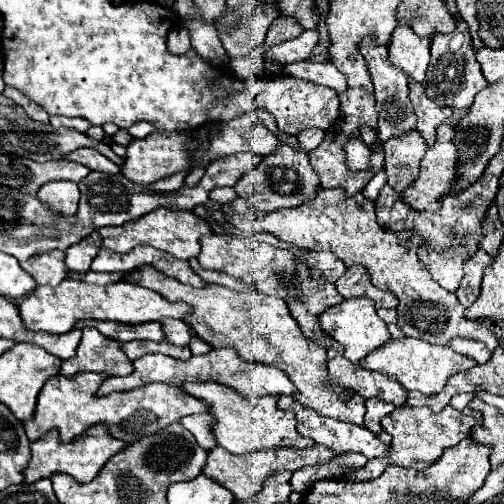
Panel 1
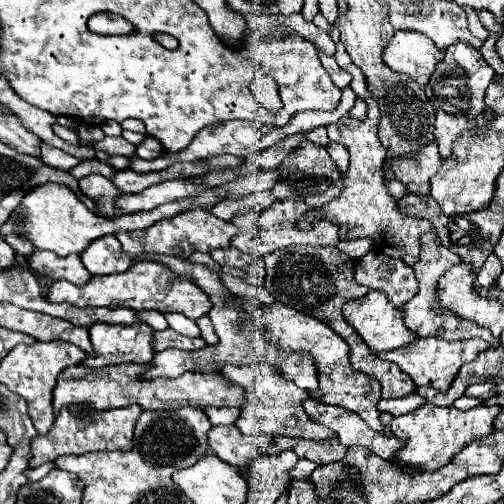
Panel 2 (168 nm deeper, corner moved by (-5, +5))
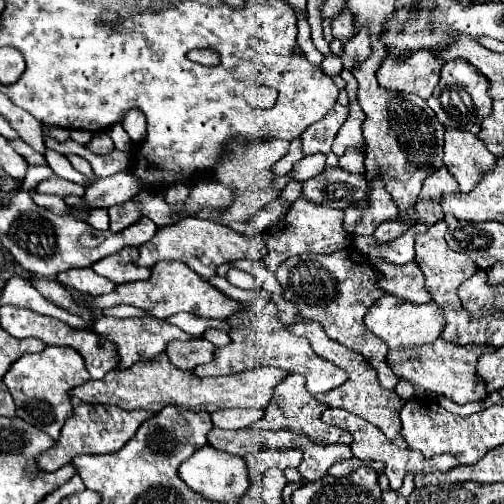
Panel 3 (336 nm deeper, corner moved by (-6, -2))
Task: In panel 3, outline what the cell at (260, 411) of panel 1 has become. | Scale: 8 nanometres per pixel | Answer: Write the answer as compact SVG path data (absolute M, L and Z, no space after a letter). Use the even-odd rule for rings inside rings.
M287 375L273 391L273 399L269 403L269 407L265 409L265 415L259 423L255 423L255 427L259 429L287 429L287 431L297 431L301 435L307 435L311 441L315 443L351 443L351 433L343 431L339 427L333 425L325 425L321 421L323 411L327 411L329 405L319 403L305 387L305 377L303 375Z

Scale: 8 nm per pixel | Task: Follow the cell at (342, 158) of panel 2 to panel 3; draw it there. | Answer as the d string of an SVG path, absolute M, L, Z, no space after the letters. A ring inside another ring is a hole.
M363 145L363 151L361 149L347 149L345 155L341 157L341 167L351 173L365 173L363 161L365 161L365 145Z

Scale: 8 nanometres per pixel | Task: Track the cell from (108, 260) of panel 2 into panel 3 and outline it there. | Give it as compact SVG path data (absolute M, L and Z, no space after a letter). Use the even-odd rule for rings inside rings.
M123 247L123 251L101 259L99 263L93 265L93 271L111 279L113 283L131 283L131 281L145 281L151 275L151 269L137 267L135 259L139 257L137 247Z

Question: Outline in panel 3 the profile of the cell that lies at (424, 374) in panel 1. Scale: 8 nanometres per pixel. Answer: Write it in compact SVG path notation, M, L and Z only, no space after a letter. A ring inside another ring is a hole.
M437 339L435 343L427 343L427 345L391 349L387 355L387 363L395 371L397 377L403 377L403 379L411 381L413 385L423 387L427 391L445 395L459 405L465 405L465 403L481 401L487 397L485 381L477 375L477 359L487 351L493 351L493 347L487 347L487 345L453 345L445 339Z

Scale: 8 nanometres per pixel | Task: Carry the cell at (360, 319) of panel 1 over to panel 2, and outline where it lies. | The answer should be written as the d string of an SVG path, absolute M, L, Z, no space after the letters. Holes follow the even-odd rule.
M370 290L366 296L362 298L352 298L342 306L342 316L344 320L362 336L364 344L374 352L384 352L384 350L394 350L394 348L404 348L406 344L410 344L416 336L414 332L406 330L406 326L402 324L402 316L400 310L390 304L386 300L386 296L378 290Z

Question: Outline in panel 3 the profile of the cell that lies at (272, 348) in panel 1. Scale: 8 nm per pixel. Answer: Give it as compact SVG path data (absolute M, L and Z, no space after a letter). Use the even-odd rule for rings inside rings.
M299 321L299 323L291 325L289 331L291 331L293 335L303 335L303 337L307 337L307 339L311 341L313 351L315 351L319 357L323 357L323 359L335 363L337 367L345 369L347 375L349 375L347 383L343 383L341 387L331 389L331 391L319 395L319 397L317 397L319 401L327 403L329 407L347 409L349 413L353 413L353 415L357 415L357 417L361 417L361 419L365 419L365 421L375 423L375 425L387 435L387 439L391 439L391 441L393 441L395 445L399 445L401 449L407 447L407 443L405 443L405 439L403 439L403 435L401 435L401 419L399 419L399 413L401 413L401 409L403 409L405 399L401 399L393 389L381 387L381 383L379 383L379 379L377 379L377 371L363 359L363 355L357 355L355 351L351 351L351 349L347 349L347 347L335 343L333 339L329 339L329 335L323 331L321 323L315 323L315 321Z

